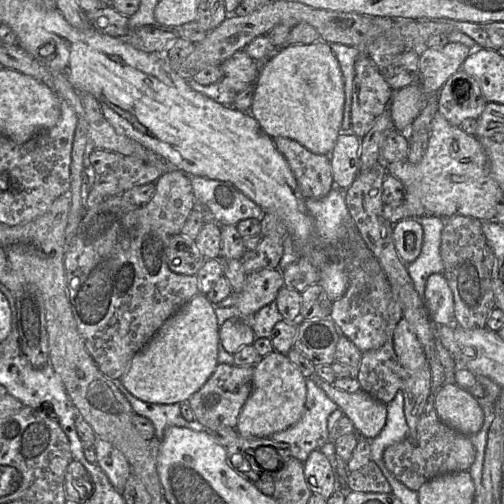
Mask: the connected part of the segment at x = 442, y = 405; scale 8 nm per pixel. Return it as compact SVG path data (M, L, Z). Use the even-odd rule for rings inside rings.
M444 383L436 392L434 403L439 418L456 431L473 435L482 428L483 410L468 389Z

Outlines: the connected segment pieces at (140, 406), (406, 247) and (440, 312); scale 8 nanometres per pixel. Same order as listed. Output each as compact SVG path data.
M121 381L117 382L119 390L129 401L134 413L151 420L155 429L155 439L157 439L158 441L163 438L166 428L170 426L185 427L194 430L205 429L204 426L199 424L197 421L189 422L183 418L181 414L181 403L147 403L132 395L121 383Z
M405 218L393 225L393 241L400 259L407 265L420 255L423 227L416 218Z
M433 273L428 277L424 302L436 326L454 324L454 297L443 274Z

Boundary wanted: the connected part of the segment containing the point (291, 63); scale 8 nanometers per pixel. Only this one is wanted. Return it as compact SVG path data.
M318 40L312 44L281 47L260 64L255 95L249 112L258 121L262 130L272 139L290 138L315 154L330 155L342 133L345 103L342 71L330 44Z

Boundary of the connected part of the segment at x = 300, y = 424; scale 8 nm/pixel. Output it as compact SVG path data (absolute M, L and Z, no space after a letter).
M306 379L306 388L305 408L300 420L269 437L274 442L289 444L291 456L303 463L312 451L332 441L328 432L328 417L338 408L313 379Z

